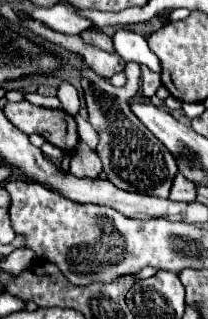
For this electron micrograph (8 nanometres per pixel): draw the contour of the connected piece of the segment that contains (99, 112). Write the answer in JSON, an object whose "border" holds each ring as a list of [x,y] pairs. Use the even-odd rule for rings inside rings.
{"border":[[[127,63],[125,75],[127,85],[119,89],[113,87],[107,79],[99,77],[95,71],[91,69],[83,71],[81,83],[89,109],[89,123],[99,133],[97,155],[103,161],[103,171],[107,173],[109,181],[119,189],[167,199],[173,179],[177,175],[177,163],[169,153],[169,149],[161,141],[157,141],[157,137],[153,137],[149,129],[145,129],[145,125],[129,109],[131,97],[135,97],[135,93],[139,91],[141,67],[137,63]]]}

